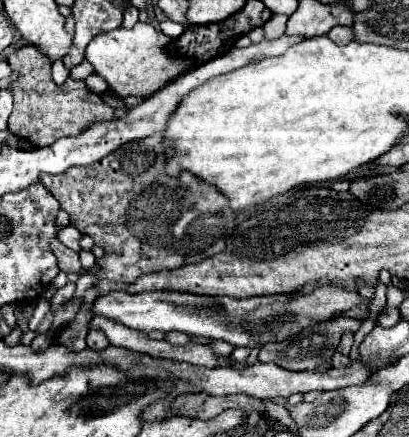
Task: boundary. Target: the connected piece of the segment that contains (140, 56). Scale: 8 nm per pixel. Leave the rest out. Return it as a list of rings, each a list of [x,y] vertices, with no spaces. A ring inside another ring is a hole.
[[[136,23],[132,29],[118,27],[114,31],[98,33],[86,47],[84,59],[94,67],[94,73],[100,75],[110,91],[114,91],[118,97],[144,97],[160,87],[168,85],[168,81],[176,79],[186,71],[186,59],[174,57],[166,53],[166,45],[170,43],[170,37],[166,37],[160,29],[156,29],[150,23]]]

